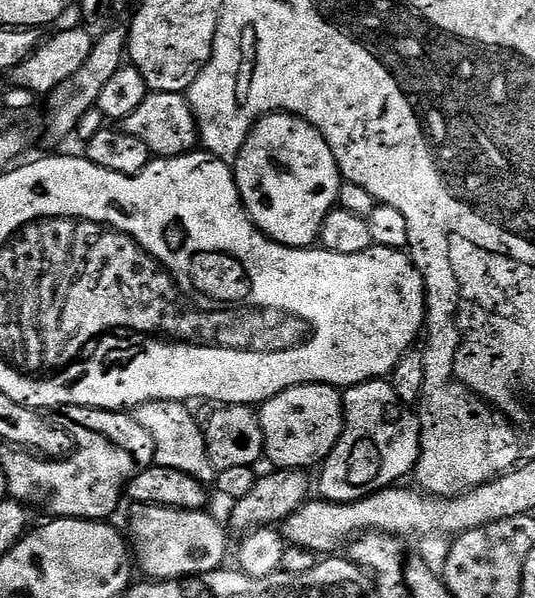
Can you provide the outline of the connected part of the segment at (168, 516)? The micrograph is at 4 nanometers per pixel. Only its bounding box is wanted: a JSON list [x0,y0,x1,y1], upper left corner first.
[128,504,228,580]

